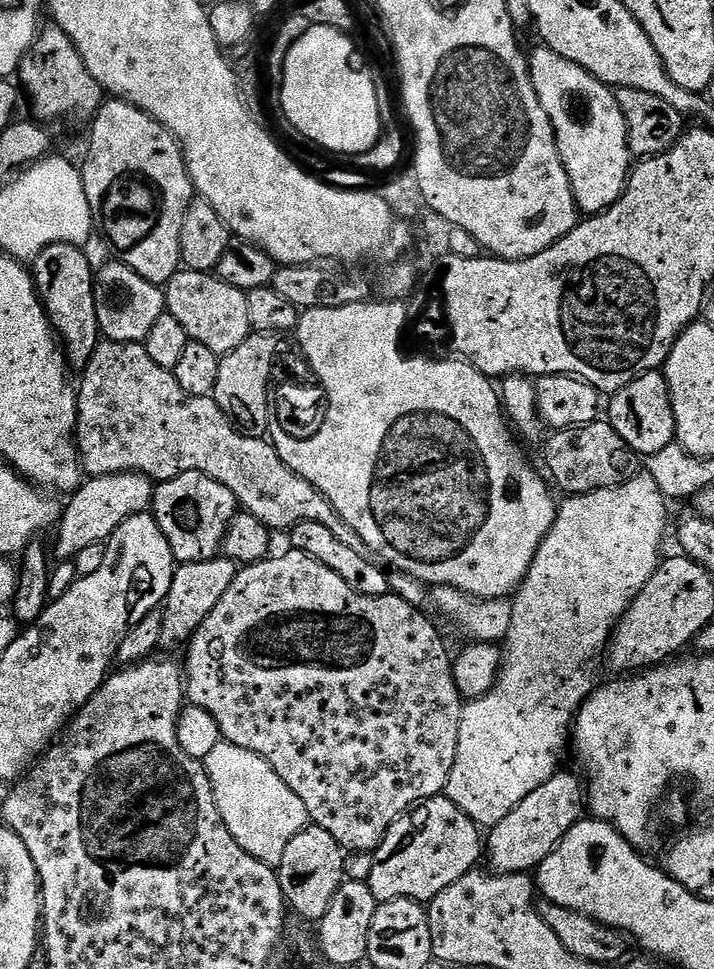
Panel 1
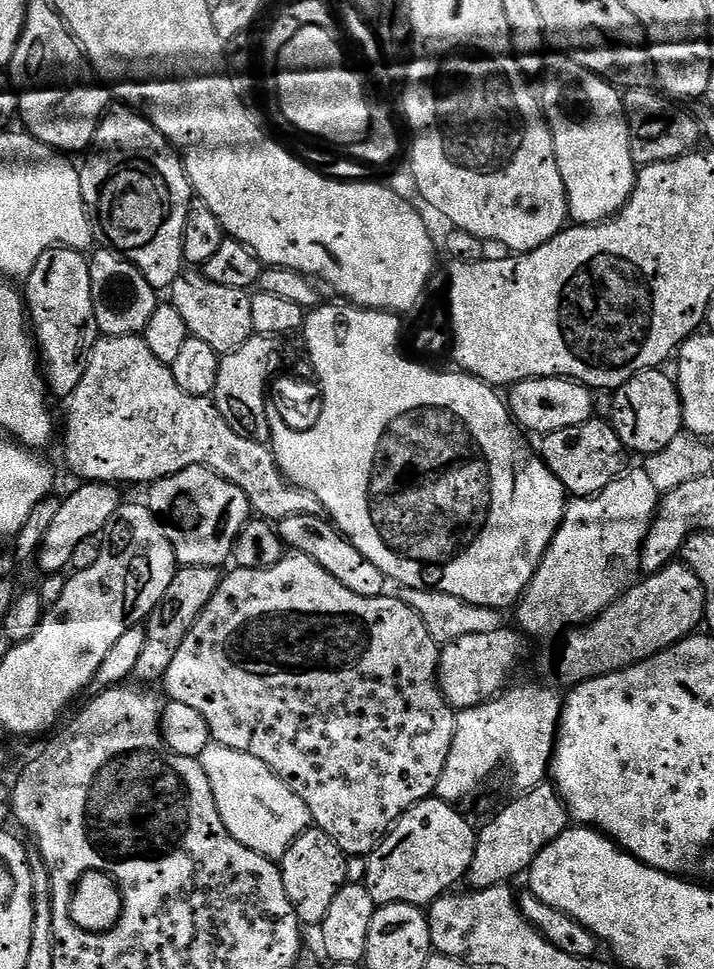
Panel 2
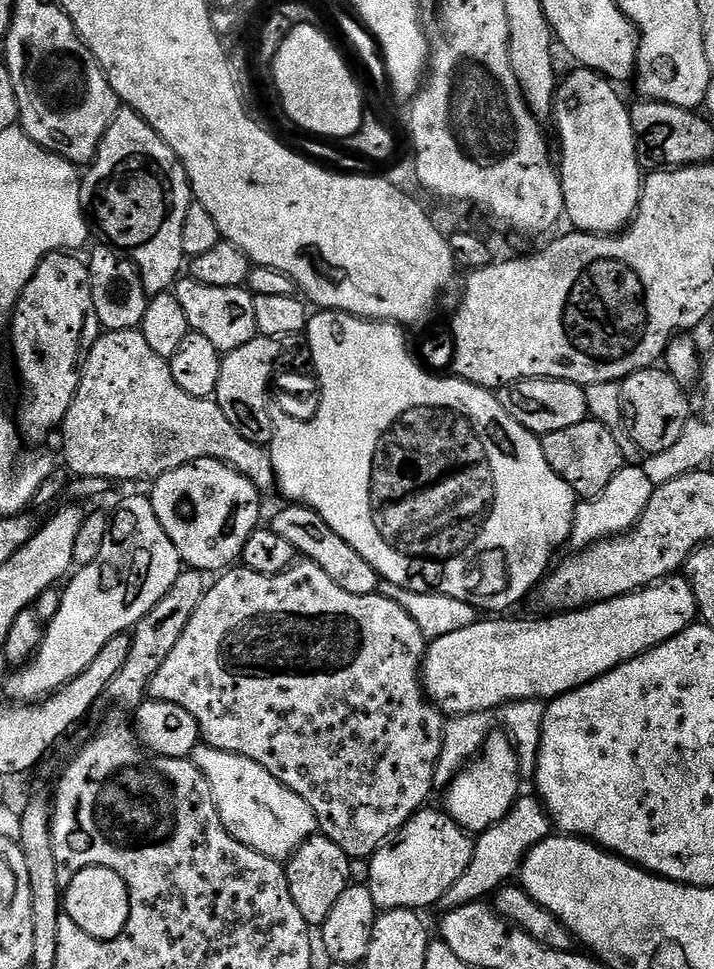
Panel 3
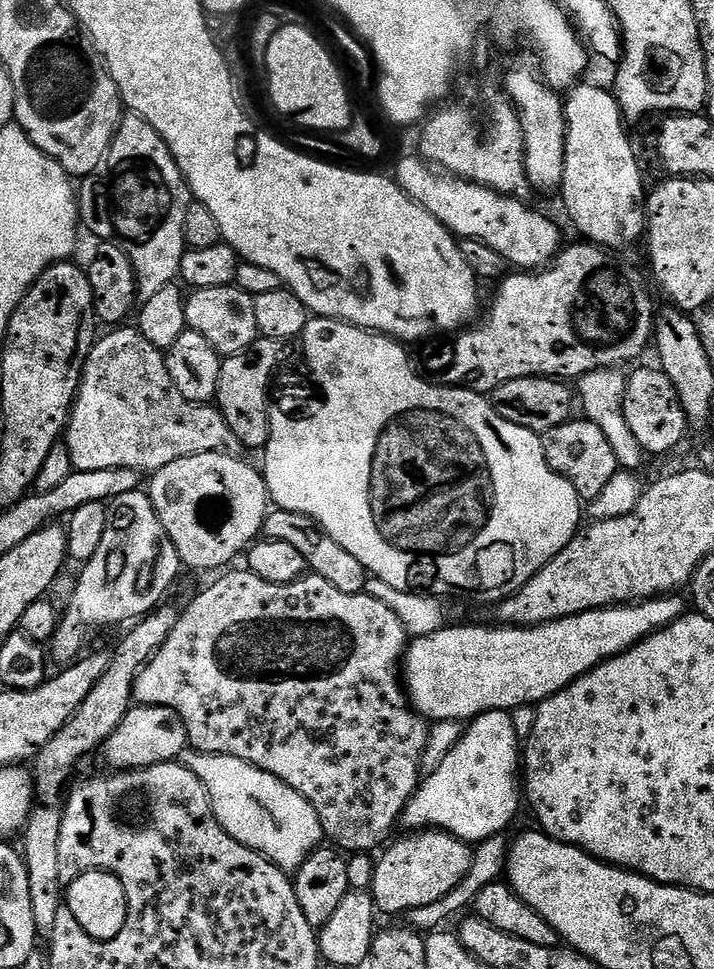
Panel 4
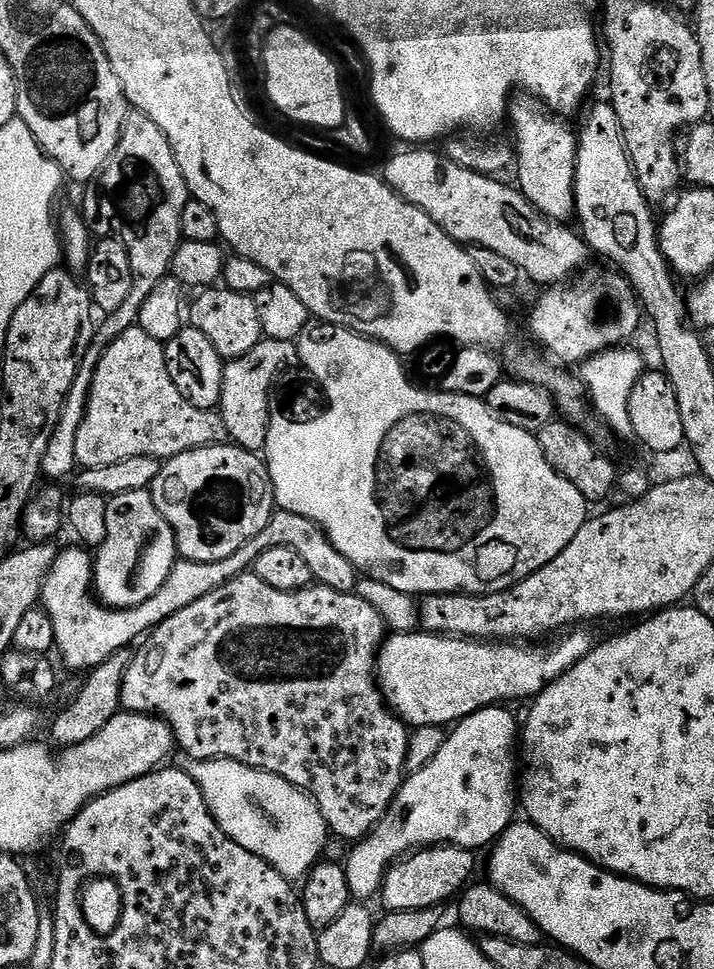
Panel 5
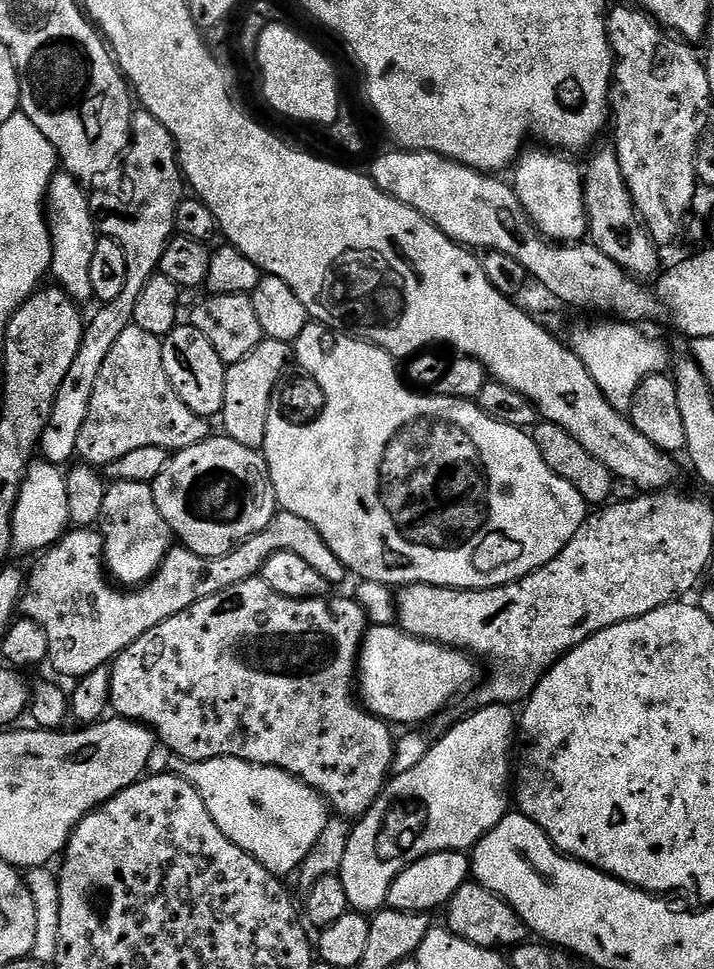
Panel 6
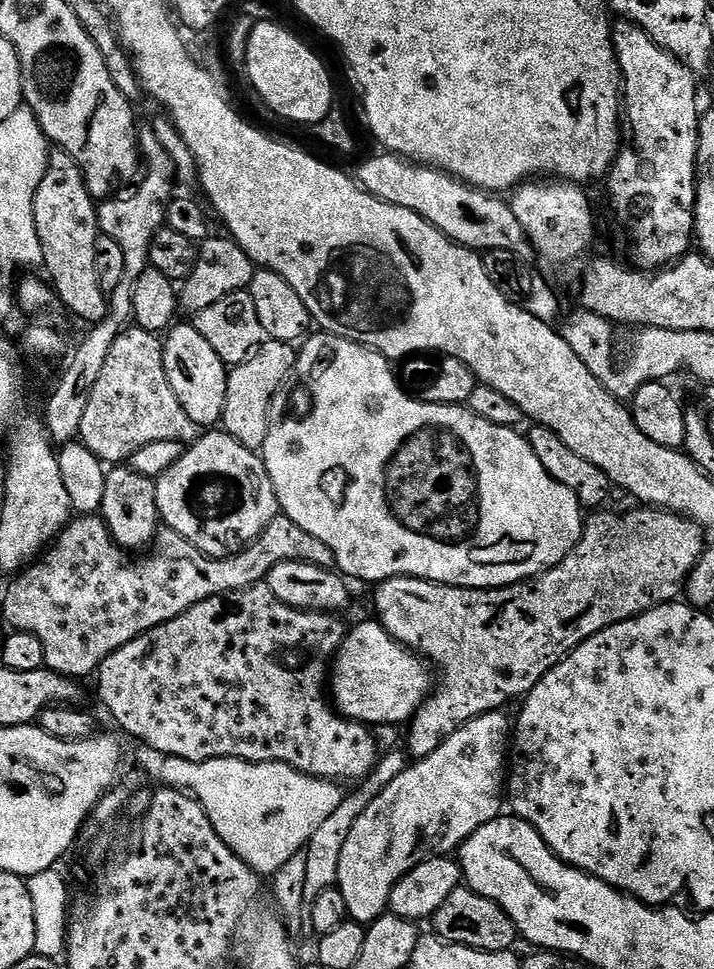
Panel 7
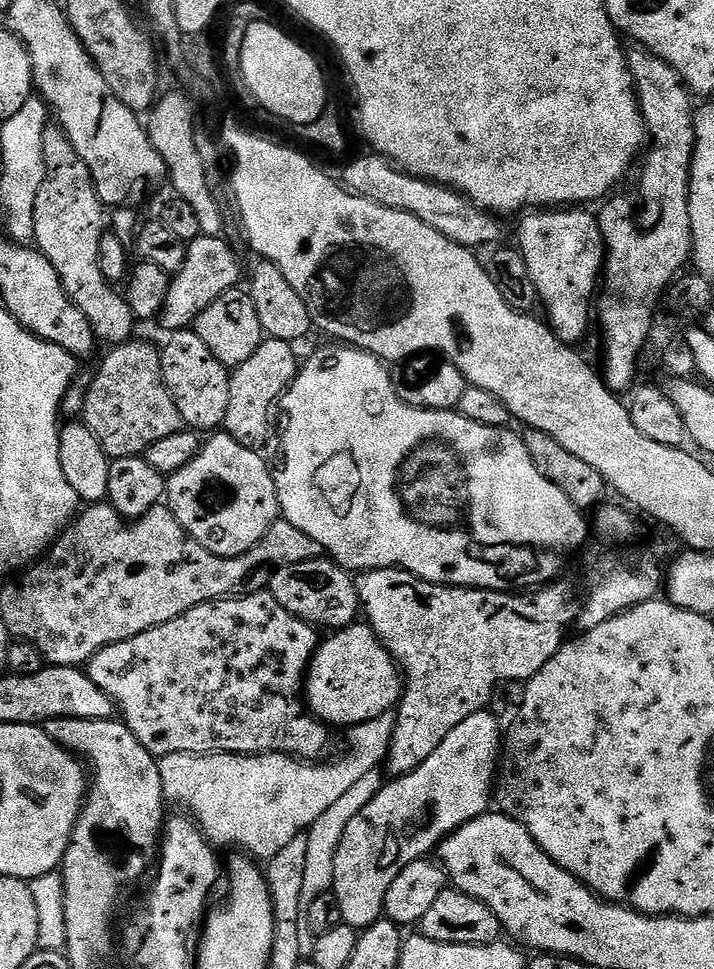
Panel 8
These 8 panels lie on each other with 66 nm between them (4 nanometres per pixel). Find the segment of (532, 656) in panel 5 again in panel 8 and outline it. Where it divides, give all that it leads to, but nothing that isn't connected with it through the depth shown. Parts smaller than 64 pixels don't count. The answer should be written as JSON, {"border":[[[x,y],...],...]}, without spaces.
{"border":[[[366,622],[349,624],[321,639],[319,648],[308,664],[302,696],[311,715],[329,726],[355,726],[370,722],[399,705],[406,687],[396,661],[384,649],[384,643]]]}

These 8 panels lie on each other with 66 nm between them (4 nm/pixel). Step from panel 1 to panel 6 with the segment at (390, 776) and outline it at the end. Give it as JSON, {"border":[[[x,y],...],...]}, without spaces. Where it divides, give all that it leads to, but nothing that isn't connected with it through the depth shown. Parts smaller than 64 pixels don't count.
{"border":[[[253,578],[246,582],[238,582],[238,586],[230,586],[218,594],[210,594],[210,598],[202,598],[194,602],[186,610],[174,614],[174,618],[166,618],[154,630],[146,630],[138,642],[126,646],[122,654],[118,654],[110,667],[110,708],[119,719],[133,720],[135,724],[144,724],[156,734],[156,739],[173,752],[173,757],[194,762],[206,762],[214,758],[233,756],[251,764],[261,764],[267,768],[281,768],[291,776],[297,776],[306,786],[310,786],[324,797],[331,811],[337,817],[355,822],[365,816],[380,797],[385,784],[390,779],[392,759],[394,758],[394,732],[385,721],[358,703],[354,691],[354,681],[358,676],[360,644],[364,641],[364,633],[370,625],[363,610],[356,605],[355,599],[332,600],[317,598],[315,600],[295,600],[278,594],[278,590],[270,590],[262,578]]]}

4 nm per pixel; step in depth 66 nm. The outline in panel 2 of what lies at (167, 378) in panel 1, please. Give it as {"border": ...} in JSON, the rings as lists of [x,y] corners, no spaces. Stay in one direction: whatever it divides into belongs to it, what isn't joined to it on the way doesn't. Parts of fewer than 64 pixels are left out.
{"border":[[[143,335],[100,336],[95,346],[88,353],[88,365],[84,367],[82,382],[78,382],[78,386],[72,391],[71,396],[67,397],[66,404],[68,404],[68,417],[64,420],[64,460],[68,463],[68,468],[74,475],[81,476],[79,478],[81,481],[93,484],[115,484],[117,486],[125,486],[124,484],[151,486],[157,480],[170,478],[187,468],[209,468],[210,471],[217,472],[222,478],[234,482],[234,486],[238,486],[248,496],[253,513],[257,517],[269,522],[279,522],[294,514],[319,516],[324,512],[322,502],[318,502],[318,498],[314,498],[314,494],[310,494],[310,490],[300,488],[297,484],[291,484],[284,477],[284,471],[278,466],[276,456],[267,443],[251,440],[250,438],[242,438],[242,434],[236,433],[230,426],[230,422],[226,422],[226,418],[222,418],[215,399],[207,396],[186,394],[186,390],[182,390],[182,386],[178,386],[178,382],[174,382],[174,374],[171,367],[158,362],[158,358],[154,358],[153,352],[150,351],[150,346],[146,346]]]}

